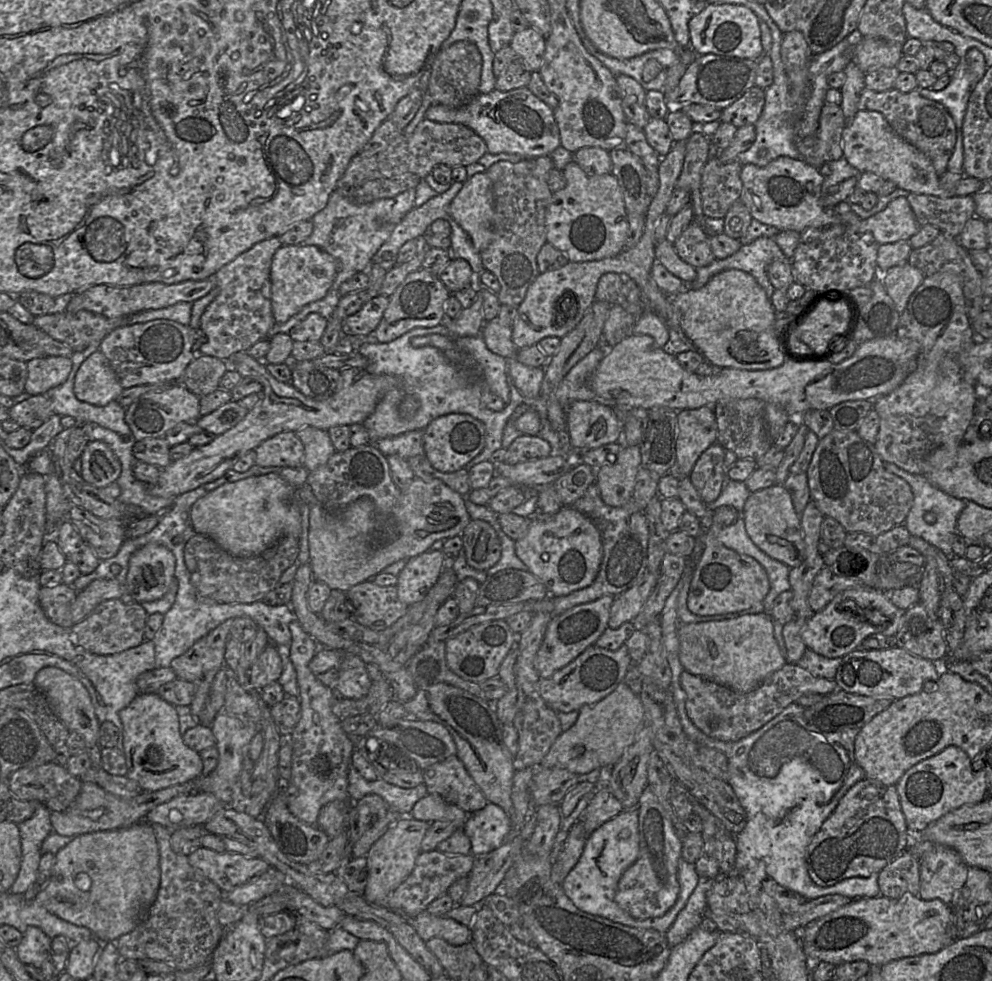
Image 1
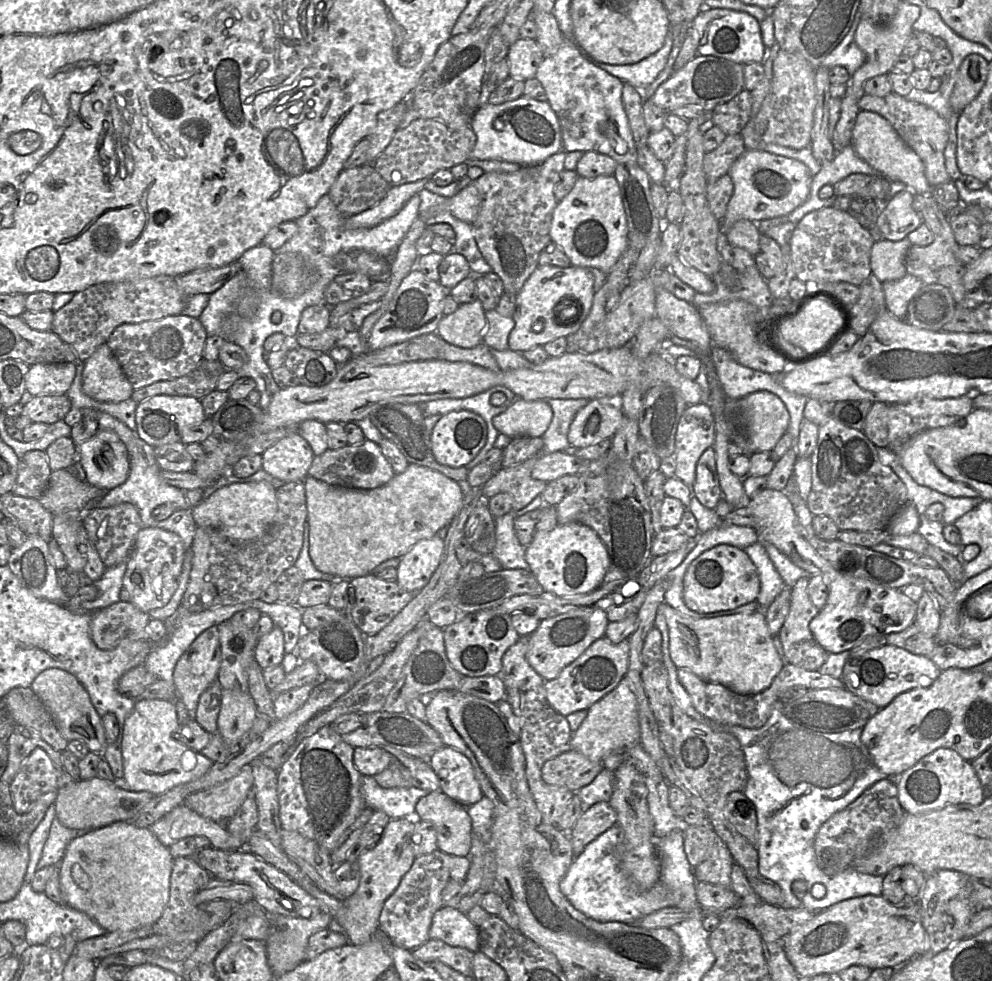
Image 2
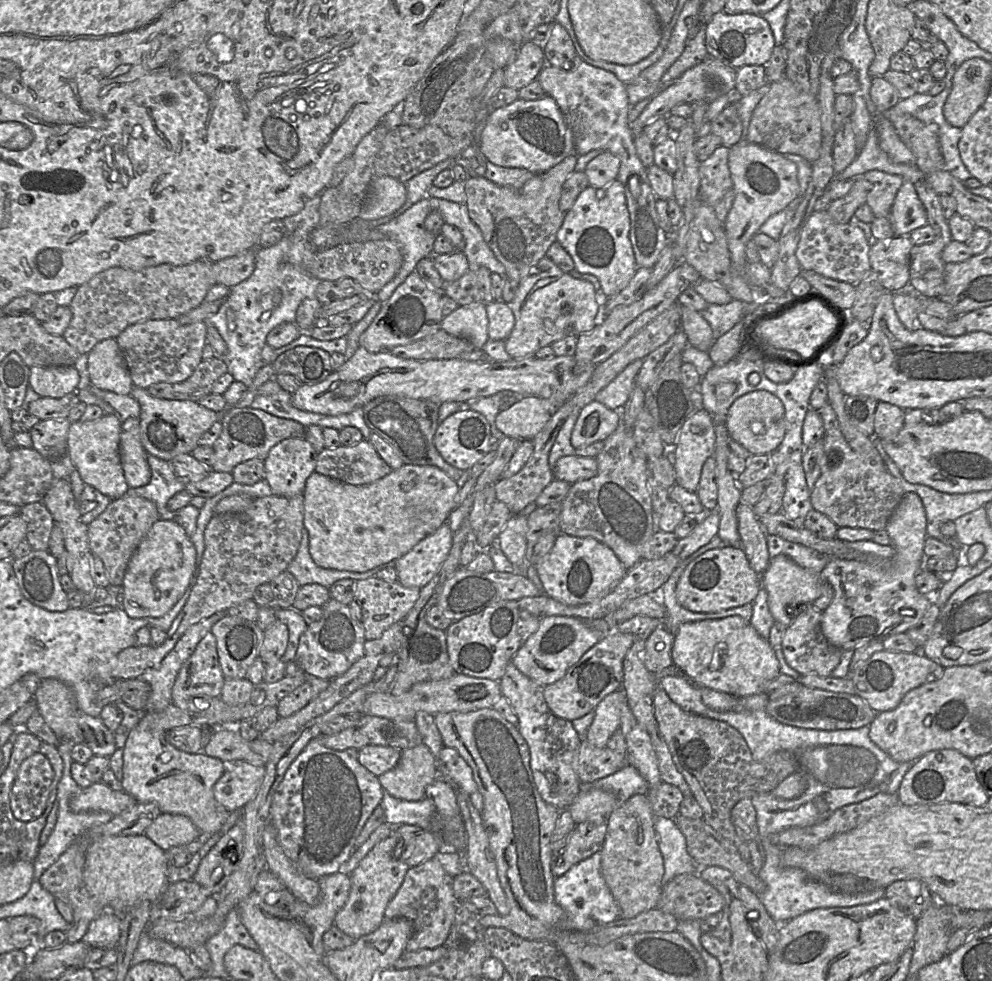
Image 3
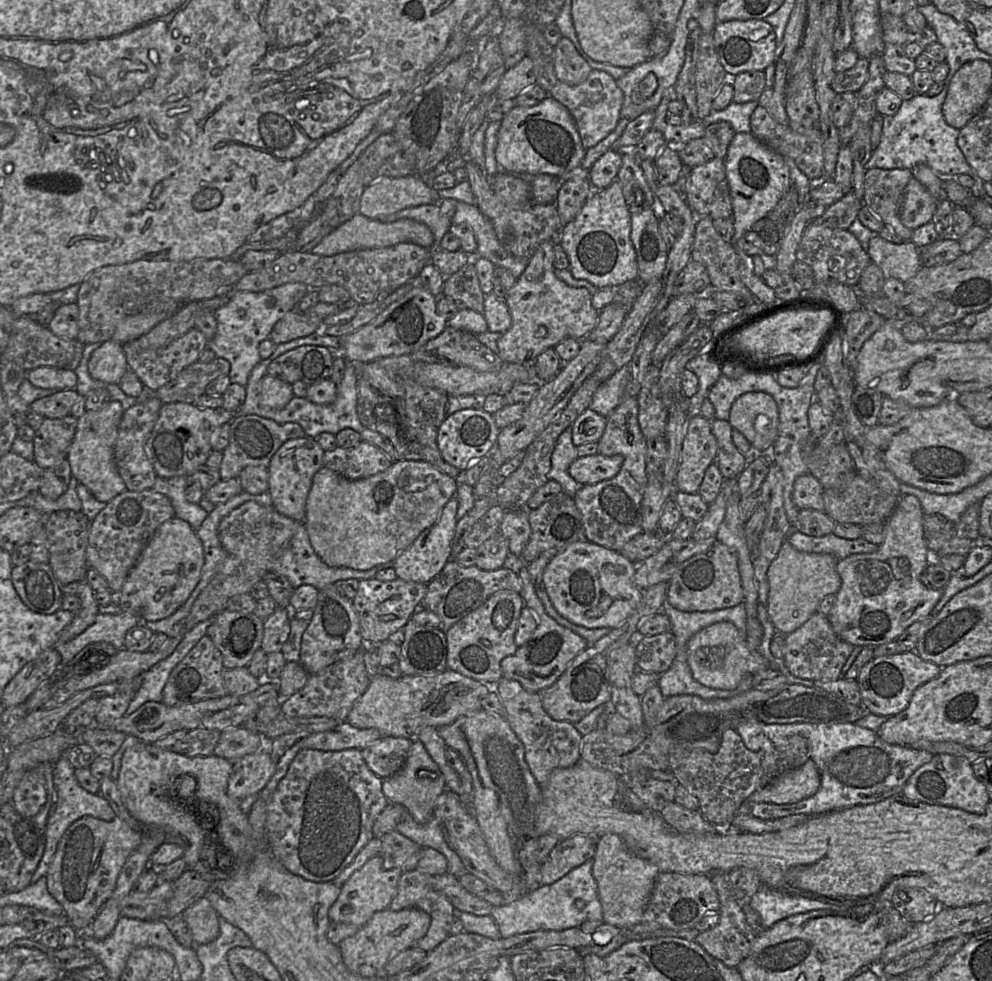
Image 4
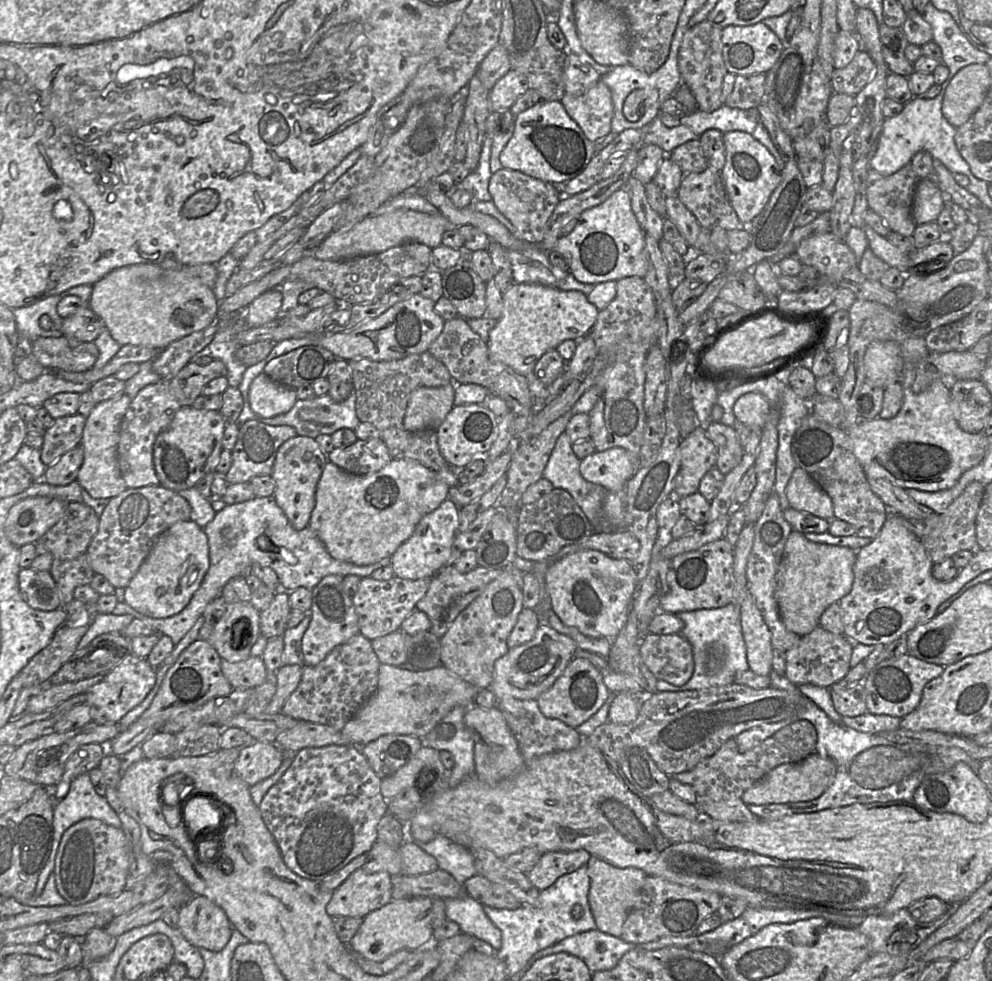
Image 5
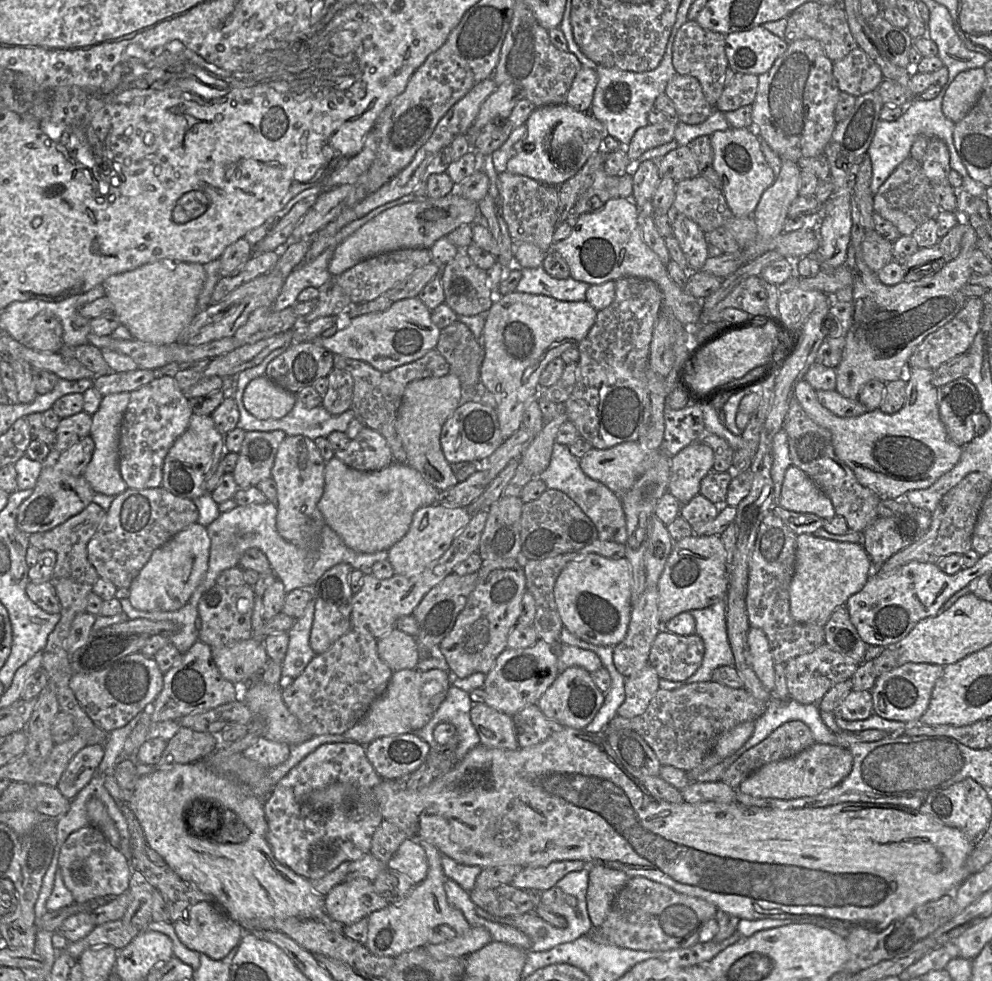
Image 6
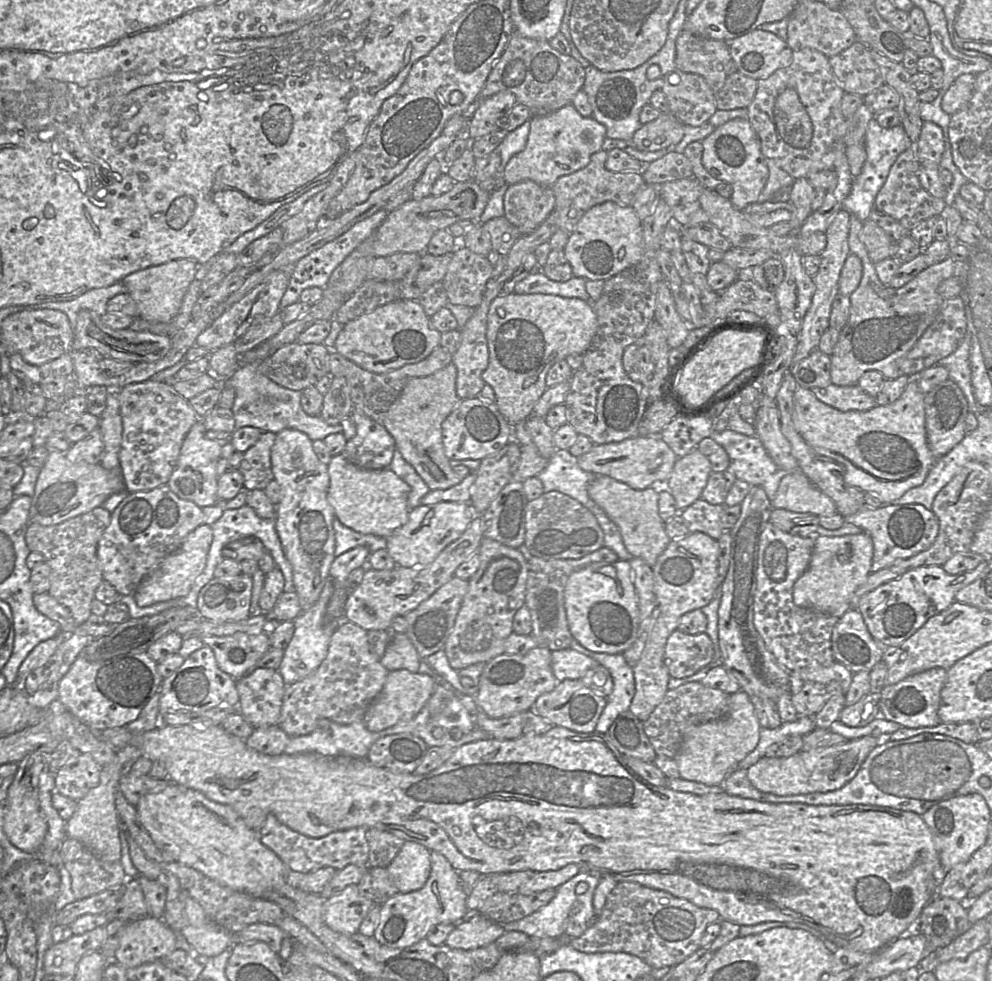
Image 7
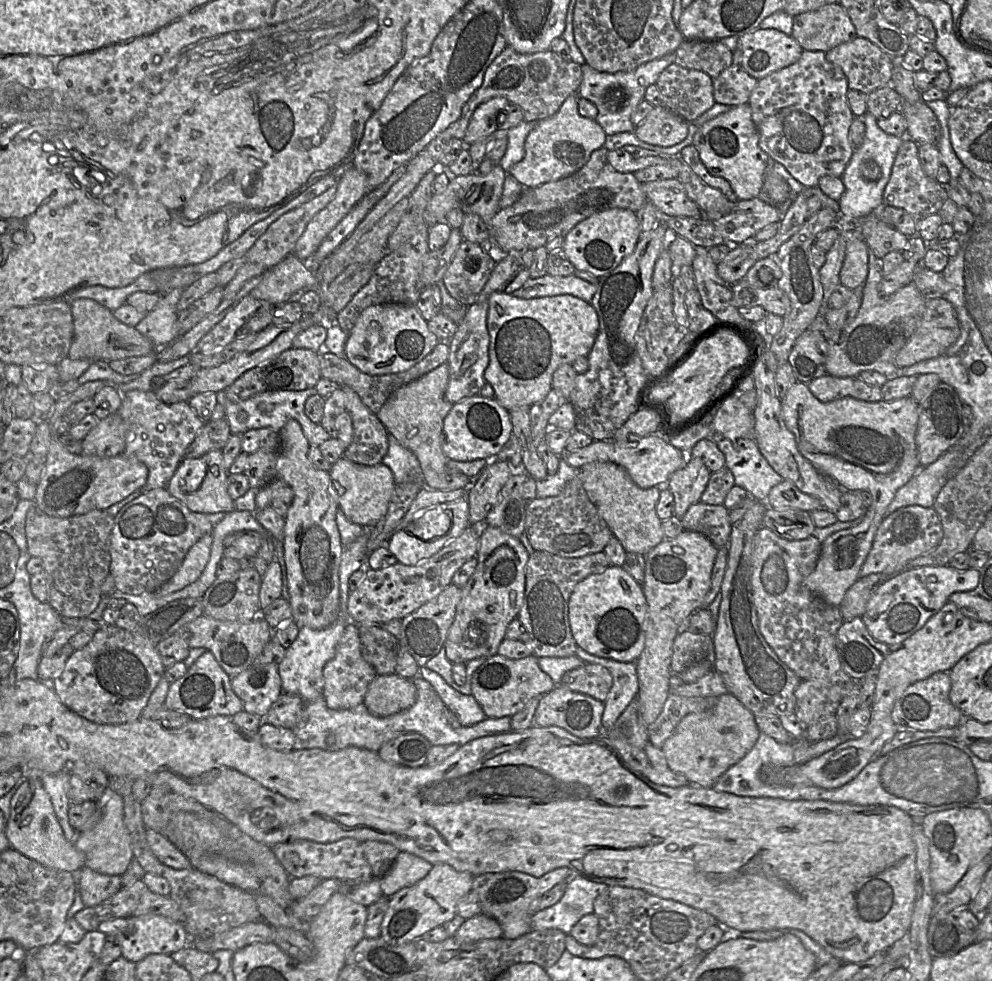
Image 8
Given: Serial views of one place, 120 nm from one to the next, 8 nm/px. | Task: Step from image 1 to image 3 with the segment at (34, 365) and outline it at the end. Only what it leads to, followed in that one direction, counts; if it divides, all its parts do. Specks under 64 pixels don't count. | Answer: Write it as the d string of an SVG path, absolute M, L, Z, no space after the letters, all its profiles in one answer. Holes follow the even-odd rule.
M75 366L30 367L29 386L41 397L62 398L76 392L79 380Z

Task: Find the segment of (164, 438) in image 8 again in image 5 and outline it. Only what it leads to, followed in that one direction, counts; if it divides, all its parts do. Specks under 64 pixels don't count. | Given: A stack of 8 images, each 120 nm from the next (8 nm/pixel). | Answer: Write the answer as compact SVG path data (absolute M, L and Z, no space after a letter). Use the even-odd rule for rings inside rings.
M163 379L145 386L131 400L120 425L117 448L119 469L127 488L160 485L153 464L153 445L157 436L169 426L180 408L169 391L169 382Z

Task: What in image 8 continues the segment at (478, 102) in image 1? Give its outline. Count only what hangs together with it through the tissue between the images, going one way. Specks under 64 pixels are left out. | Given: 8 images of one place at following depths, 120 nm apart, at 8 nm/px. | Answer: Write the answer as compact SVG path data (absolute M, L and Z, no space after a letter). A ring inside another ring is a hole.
M578 93L570 95L553 116L538 121L525 140L525 156L509 171L526 189L557 181L578 172L590 159L593 151L606 148L606 133L598 122L580 115Z

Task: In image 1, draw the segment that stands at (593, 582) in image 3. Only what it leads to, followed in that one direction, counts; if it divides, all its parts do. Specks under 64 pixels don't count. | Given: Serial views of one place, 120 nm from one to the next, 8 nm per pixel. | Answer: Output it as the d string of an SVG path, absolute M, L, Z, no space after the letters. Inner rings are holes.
M562 506L553 515L533 515L529 518L525 535L515 541L517 557L528 567L528 571L537 577L547 588L550 596L566 596L593 583L602 561L602 544L595 525L584 514L572 506Z

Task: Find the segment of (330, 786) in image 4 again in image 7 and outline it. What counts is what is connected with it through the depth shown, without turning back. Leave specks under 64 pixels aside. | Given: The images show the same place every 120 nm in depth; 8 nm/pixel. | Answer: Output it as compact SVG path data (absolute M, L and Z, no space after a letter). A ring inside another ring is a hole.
M269 813L259 830L259 839L286 865L290 875L303 875L320 868L330 867L342 870L348 865L368 867L369 845L365 826L335 831L320 838L311 838L282 824L274 814Z

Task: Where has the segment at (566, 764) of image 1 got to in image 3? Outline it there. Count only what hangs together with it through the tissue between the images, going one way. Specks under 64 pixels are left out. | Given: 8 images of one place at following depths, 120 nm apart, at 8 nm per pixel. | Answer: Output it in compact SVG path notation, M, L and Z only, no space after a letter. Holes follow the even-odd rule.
M620 688L598 703L593 710L594 719L584 737L590 744L606 747L608 739L620 728L620 713L626 700L625 691Z

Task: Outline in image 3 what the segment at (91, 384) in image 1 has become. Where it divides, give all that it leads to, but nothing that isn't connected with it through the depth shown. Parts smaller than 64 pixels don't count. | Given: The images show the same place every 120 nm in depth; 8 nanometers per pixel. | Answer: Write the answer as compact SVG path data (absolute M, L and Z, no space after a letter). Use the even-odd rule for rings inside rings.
M116 338L104 339L92 348L87 369L91 383L101 390L128 395L134 386Z

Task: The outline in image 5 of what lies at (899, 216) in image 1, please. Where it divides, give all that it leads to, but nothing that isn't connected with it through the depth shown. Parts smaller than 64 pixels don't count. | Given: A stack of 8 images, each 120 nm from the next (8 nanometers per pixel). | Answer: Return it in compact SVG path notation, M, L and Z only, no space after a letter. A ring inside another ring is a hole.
M929 179L917 183L912 204L912 217L916 225L936 222L945 205L946 195Z

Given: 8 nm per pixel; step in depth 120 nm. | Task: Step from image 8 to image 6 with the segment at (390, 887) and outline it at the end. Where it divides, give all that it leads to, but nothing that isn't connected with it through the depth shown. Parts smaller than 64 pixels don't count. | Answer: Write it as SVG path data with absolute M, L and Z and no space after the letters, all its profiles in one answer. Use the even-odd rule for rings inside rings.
M407 838L388 861L387 868L406 875L417 886L428 873L426 853L418 841Z

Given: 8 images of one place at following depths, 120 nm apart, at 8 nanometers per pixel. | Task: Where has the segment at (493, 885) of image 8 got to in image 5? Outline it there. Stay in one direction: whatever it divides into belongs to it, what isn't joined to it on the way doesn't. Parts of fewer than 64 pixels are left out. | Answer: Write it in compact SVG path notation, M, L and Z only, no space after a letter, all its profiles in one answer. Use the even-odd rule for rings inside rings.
M584 849L550 851L542 854L537 864L526 873L529 881L539 890L552 886L558 878L587 865L591 855Z

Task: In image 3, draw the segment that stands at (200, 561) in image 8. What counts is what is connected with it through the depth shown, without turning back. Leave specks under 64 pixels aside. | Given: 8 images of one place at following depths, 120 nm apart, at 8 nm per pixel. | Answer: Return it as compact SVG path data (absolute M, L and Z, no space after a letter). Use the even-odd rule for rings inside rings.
M156 521L129 560L124 574L122 608L131 618L158 618L183 596L196 564L196 549L184 528L174 521Z

